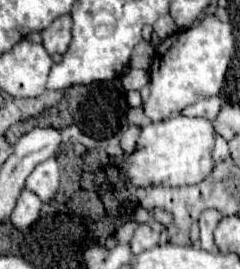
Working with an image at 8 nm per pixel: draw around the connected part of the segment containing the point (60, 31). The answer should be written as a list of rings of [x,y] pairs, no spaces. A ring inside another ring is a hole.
[[[69,16],[57,18],[49,28],[41,32],[41,36],[43,36],[43,46],[51,56],[65,54],[71,44],[71,18]]]

